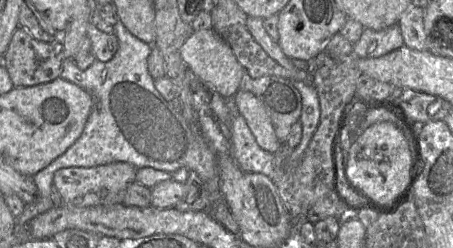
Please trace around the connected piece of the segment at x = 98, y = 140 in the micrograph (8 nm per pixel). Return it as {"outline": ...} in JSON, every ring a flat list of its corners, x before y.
{"outline":[[118,20,114,25,114,34,118,39,118,50,111,60,102,62,96,59,89,68,81,70,76,66,73,59,64,59,59,77,85,90,91,98,92,109,78,140,61,156,32,177,37,187,36,198,32,203,24,206,23,212,16,218,17,225,23,225,54,207,51,200,54,173,59,169,69,167,89,168,126,162,132,164,136,169,149,167,170,174,180,168,186,168,188,171,195,172,204,183,209,195,209,208,212,203,222,201,219,168,214,151,200,133,198,127,190,126,186,122,179,109,178,98,167,102,154,86,154,79,147,69,147,59,151,53,152,45,144,43,132,35,121,20]]}

